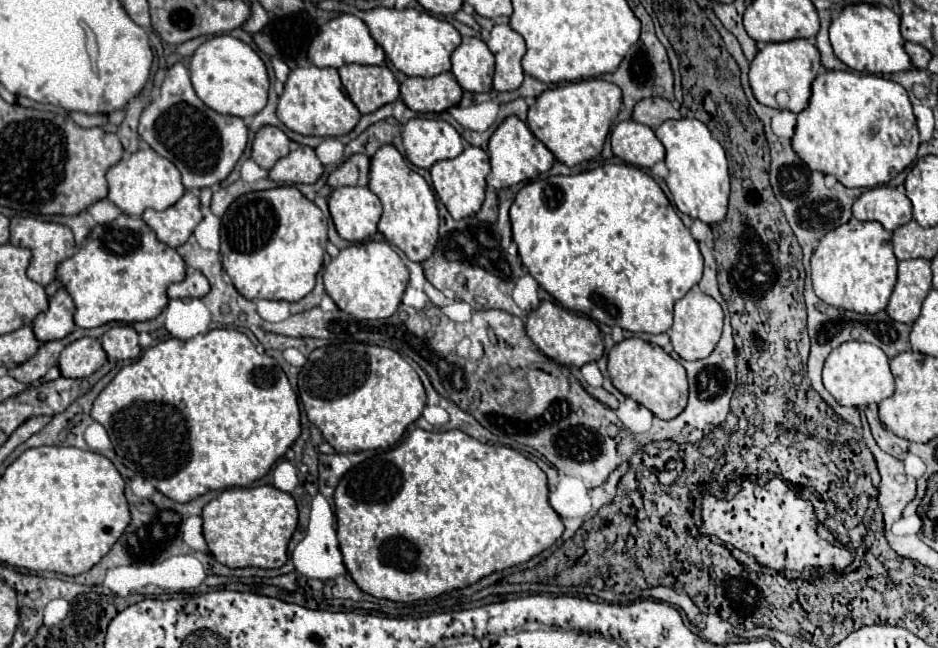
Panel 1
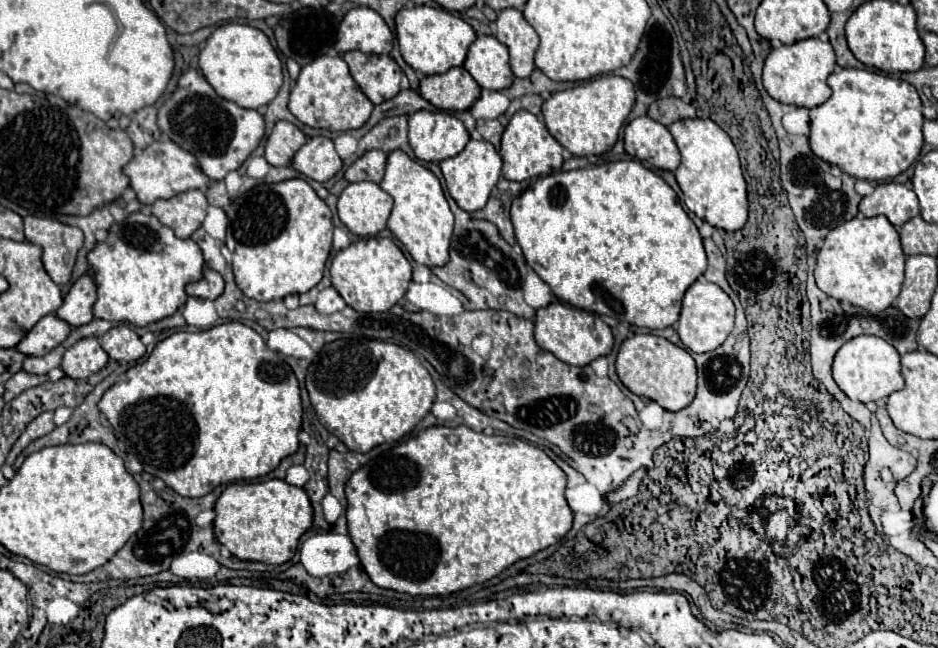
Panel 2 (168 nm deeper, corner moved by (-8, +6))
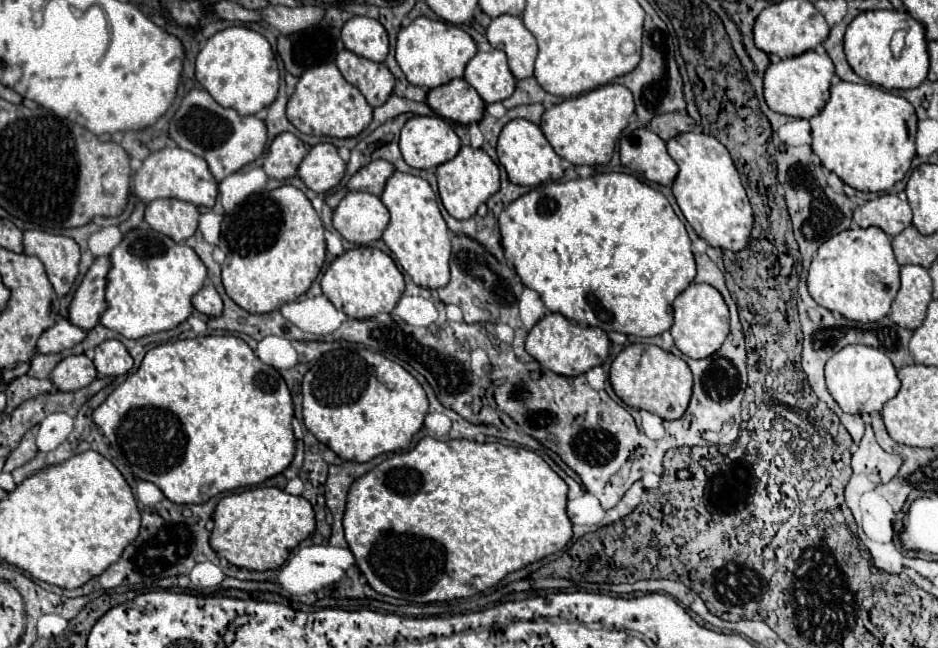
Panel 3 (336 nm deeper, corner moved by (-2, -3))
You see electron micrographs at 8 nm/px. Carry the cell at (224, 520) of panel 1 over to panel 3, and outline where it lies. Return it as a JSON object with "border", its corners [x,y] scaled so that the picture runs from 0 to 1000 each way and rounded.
{"border":[[[272,752],[233,773],[227,792],[229,813],[225,819],[225,844],[244,869],[265,878],[297,878],[308,853],[336,819],[336,792],[325,767],[314,767],[295,752]]]}

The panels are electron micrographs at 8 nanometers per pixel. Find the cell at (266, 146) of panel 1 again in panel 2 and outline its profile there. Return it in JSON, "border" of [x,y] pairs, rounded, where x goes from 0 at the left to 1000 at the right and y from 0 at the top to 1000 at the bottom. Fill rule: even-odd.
{"border":[[[295,188],[283,222],[283,247],[289,256],[308,256],[314,235],[325,222],[327,210],[310,188]],[[317,207],[317,219],[314,219]]]}

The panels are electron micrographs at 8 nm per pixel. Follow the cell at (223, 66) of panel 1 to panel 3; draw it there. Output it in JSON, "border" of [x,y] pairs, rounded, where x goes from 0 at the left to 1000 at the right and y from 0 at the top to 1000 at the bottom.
{"border":[[[257,39],[231,48],[221,60],[210,85],[208,119],[233,162],[248,165],[255,177],[272,177],[280,165],[287,165],[297,137],[297,103],[287,63],[278,51]]]}

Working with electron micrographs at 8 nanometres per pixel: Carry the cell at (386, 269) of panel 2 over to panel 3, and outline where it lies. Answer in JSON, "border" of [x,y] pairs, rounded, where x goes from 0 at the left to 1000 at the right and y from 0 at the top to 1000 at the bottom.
{"border":[[[381,381],[359,397],[342,427],[344,455],[370,489],[396,492],[404,483],[417,483],[430,455],[432,434],[421,403],[402,381]]]}

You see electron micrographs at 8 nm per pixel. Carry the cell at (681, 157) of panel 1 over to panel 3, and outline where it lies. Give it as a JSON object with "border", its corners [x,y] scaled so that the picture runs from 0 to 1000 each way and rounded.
{"border":[[[737,202],[713,215],[711,230],[717,248],[724,255],[722,276],[715,289],[717,301],[741,360],[758,381],[777,384],[781,390],[796,381],[805,335],[796,298],[790,285],[788,267],[773,224],[769,224],[758,208]]]}

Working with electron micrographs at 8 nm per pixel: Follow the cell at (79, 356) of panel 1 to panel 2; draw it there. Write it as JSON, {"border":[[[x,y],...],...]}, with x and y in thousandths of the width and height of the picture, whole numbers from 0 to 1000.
{"border":[[[86,522],[78,531],[65,559],[67,574],[74,583],[95,583],[116,559],[114,543],[108,537],[103,522]]]}

